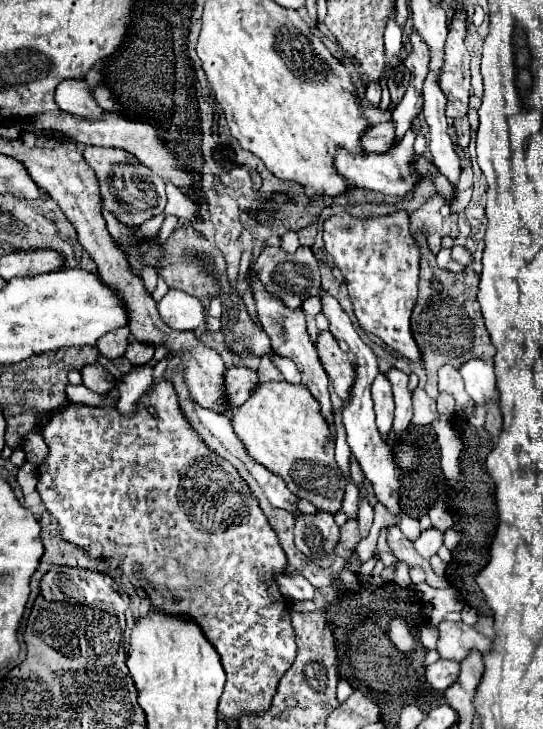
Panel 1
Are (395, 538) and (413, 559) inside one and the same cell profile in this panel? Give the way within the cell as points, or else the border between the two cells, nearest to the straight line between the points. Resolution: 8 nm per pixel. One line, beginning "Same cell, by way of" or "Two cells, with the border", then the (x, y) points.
Same cell, by way of (402, 549)

